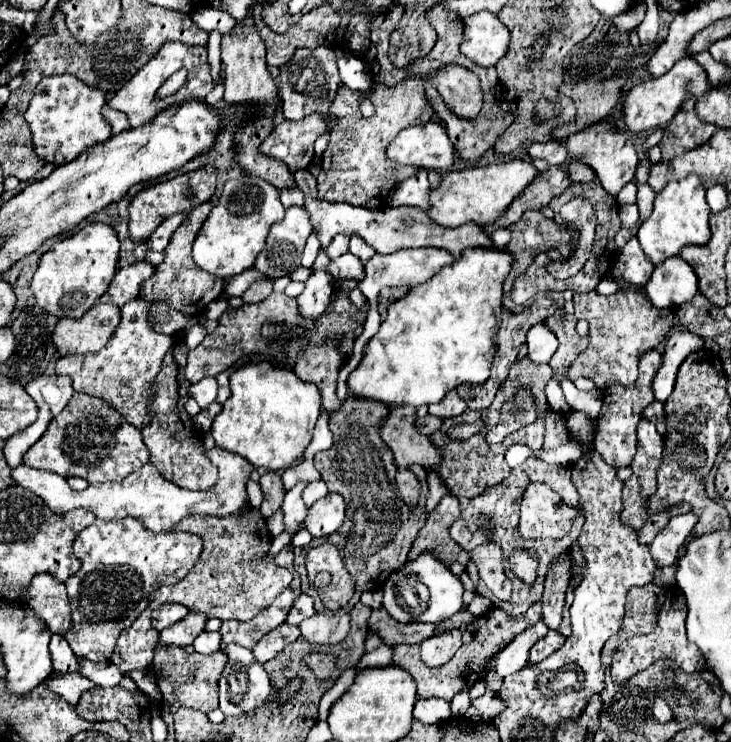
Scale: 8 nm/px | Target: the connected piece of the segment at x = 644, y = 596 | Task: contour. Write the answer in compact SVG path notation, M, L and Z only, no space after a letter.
M648 584L642 588L630 588L626 596L626 614L622 620L622 628L602 648L602 664L608 672L608 677L612 664L610 660L612 660L612 654L618 650L618 644L634 636L647 635L654 630L656 612L664 602L664 594L666 590L656 584Z

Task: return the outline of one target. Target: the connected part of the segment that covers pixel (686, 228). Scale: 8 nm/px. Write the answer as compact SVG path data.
M688 176L684 180L666 184L666 188L656 194L652 214L642 222L638 230L638 240L646 258L652 264L662 264L662 260L678 254L682 246L706 244L710 240L708 216L710 208L706 202L706 188L696 176Z

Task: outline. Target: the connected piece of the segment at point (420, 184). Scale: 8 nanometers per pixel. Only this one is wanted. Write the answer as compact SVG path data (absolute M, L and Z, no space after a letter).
M420 170L418 174L398 184L398 188L394 188L388 198L388 206L420 206L422 210L428 210L428 190L428 172Z

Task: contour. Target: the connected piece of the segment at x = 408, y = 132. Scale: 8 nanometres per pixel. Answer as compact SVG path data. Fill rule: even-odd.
M438 122L402 130L386 148L390 160L426 170L448 170L454 162L454 144Z

